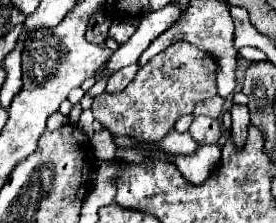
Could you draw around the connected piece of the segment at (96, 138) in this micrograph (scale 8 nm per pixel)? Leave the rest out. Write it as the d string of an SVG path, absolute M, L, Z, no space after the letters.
M105 126L91 136L91 146L93 146L95 158L99 158L99 160L103 160L103 162L113 160L115 150L117 150L117 146L115 146L115 136L113 136L109 130L105 130Z

